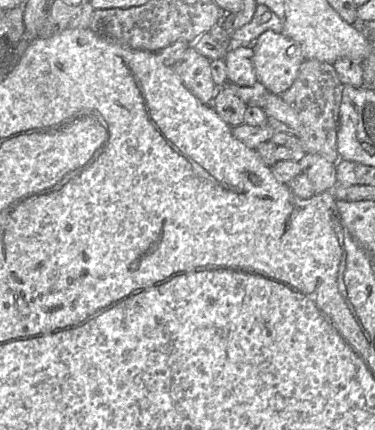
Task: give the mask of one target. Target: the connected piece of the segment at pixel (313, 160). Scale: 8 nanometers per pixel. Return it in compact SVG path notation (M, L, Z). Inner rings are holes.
M306 154L298 161L301 173L307 176L314 187L315 195L329 191L338 183L336 165L318 154Z

